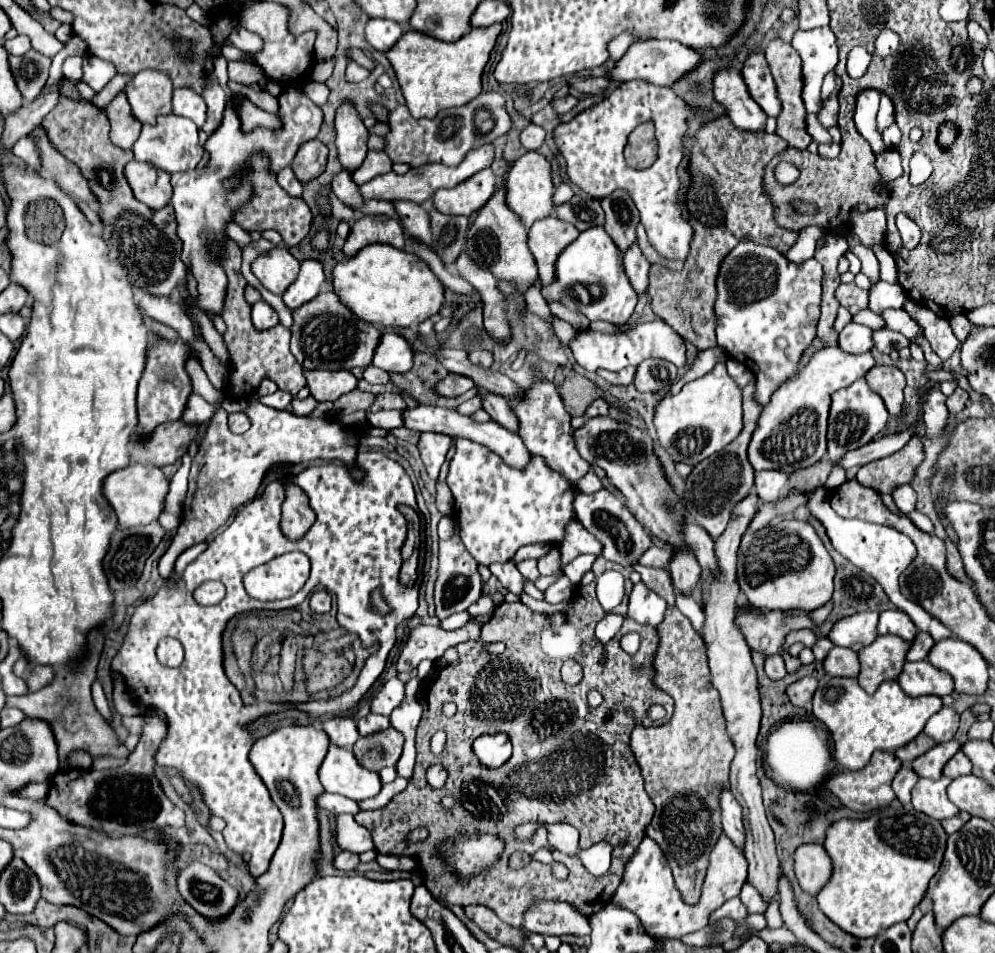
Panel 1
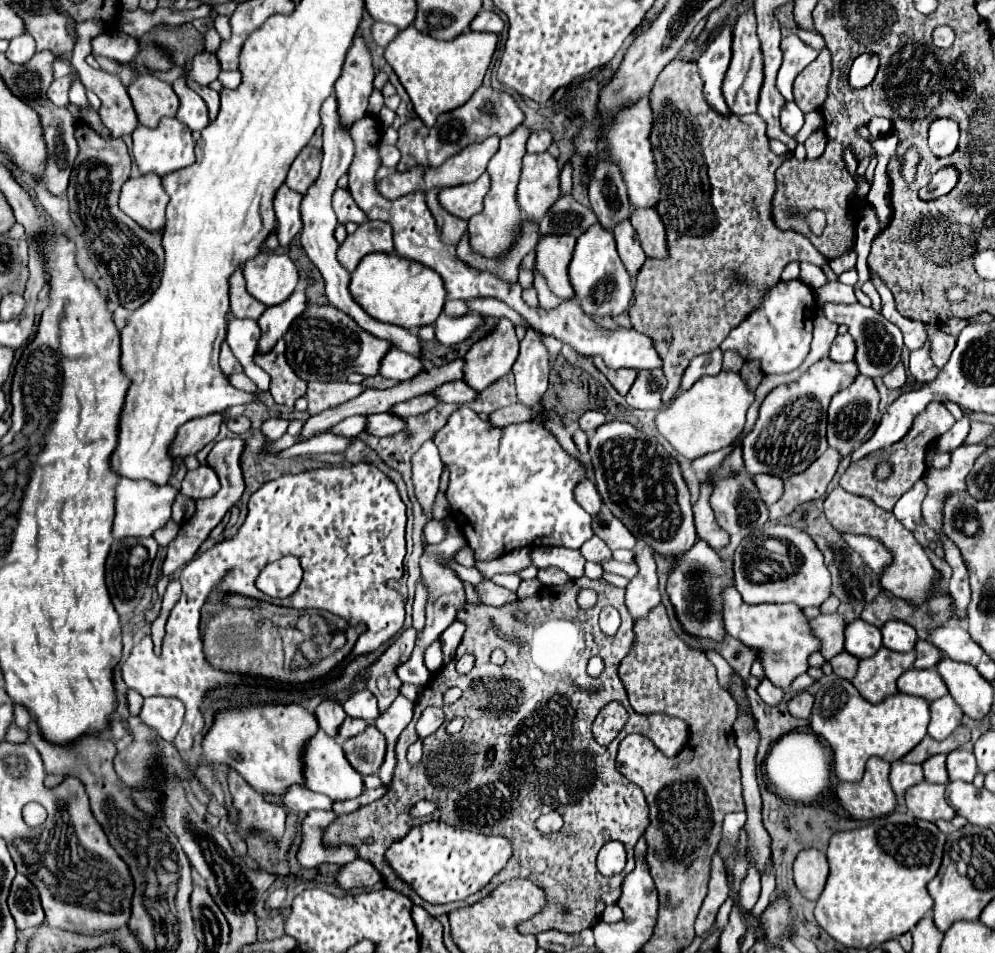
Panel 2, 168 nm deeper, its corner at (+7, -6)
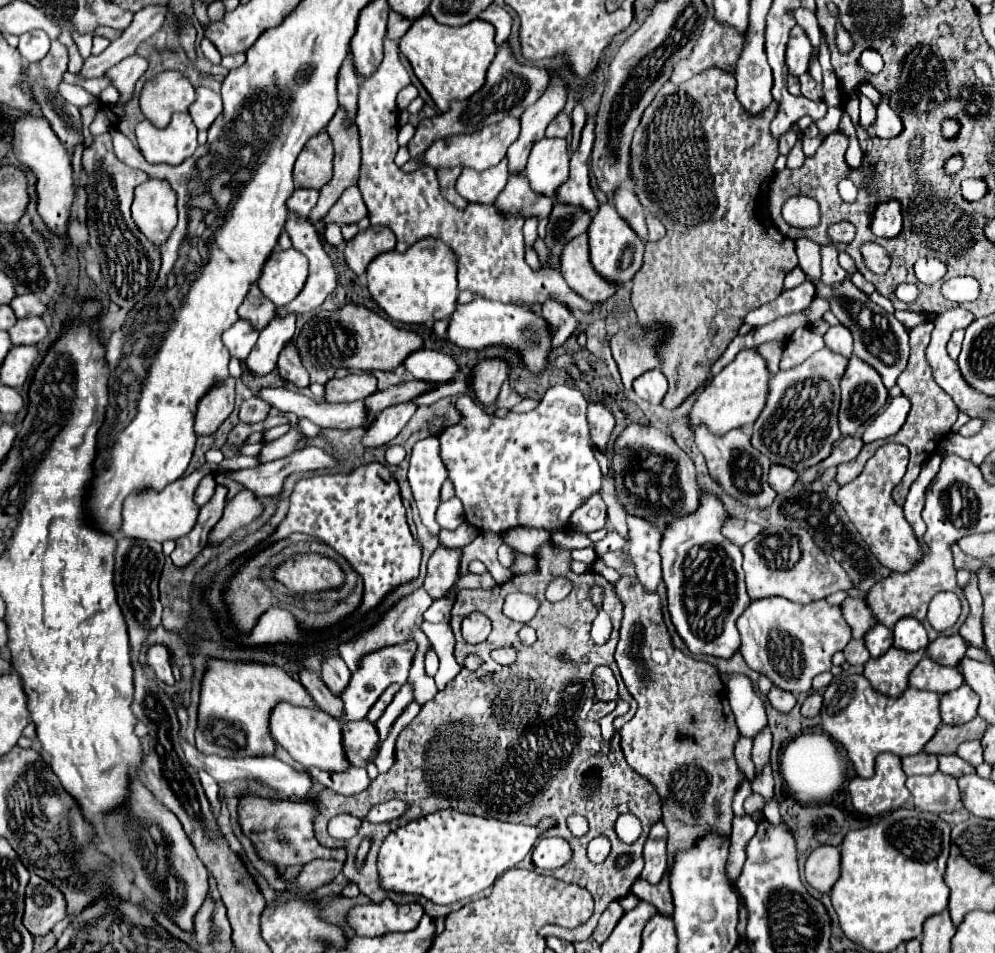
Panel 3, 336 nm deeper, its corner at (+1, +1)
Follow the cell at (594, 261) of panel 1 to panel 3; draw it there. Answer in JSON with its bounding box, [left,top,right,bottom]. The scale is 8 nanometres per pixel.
[587,203,645,285]

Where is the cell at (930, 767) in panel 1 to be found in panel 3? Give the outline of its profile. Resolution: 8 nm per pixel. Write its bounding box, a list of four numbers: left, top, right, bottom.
[939,755,975,777]

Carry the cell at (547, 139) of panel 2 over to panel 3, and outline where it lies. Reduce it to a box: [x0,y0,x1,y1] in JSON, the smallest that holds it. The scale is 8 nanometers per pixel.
[545,113,571,137]

